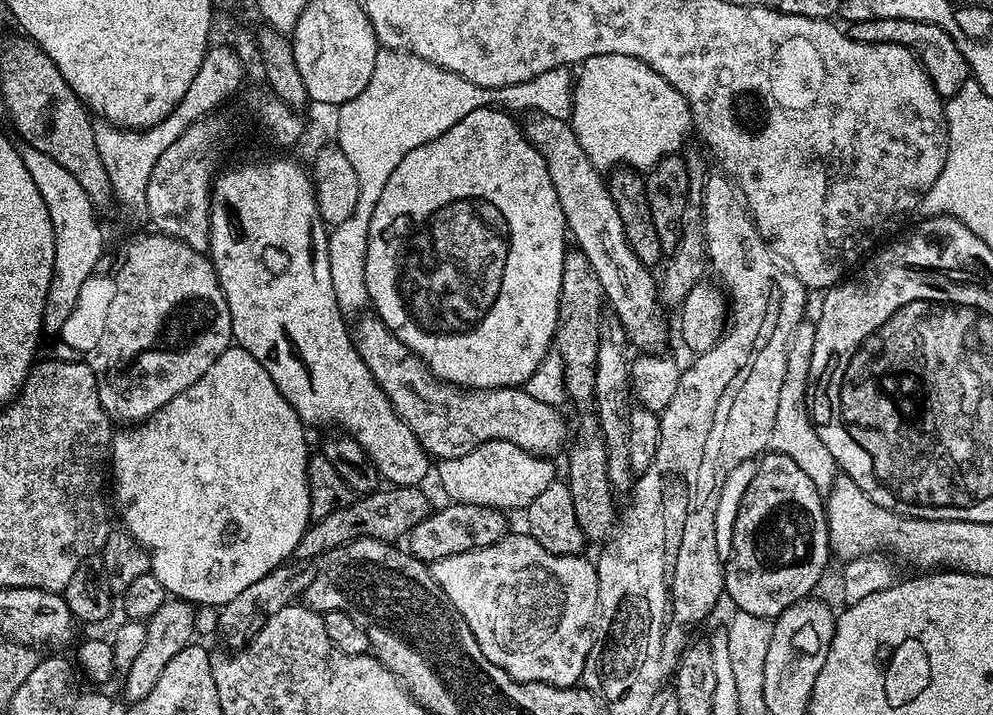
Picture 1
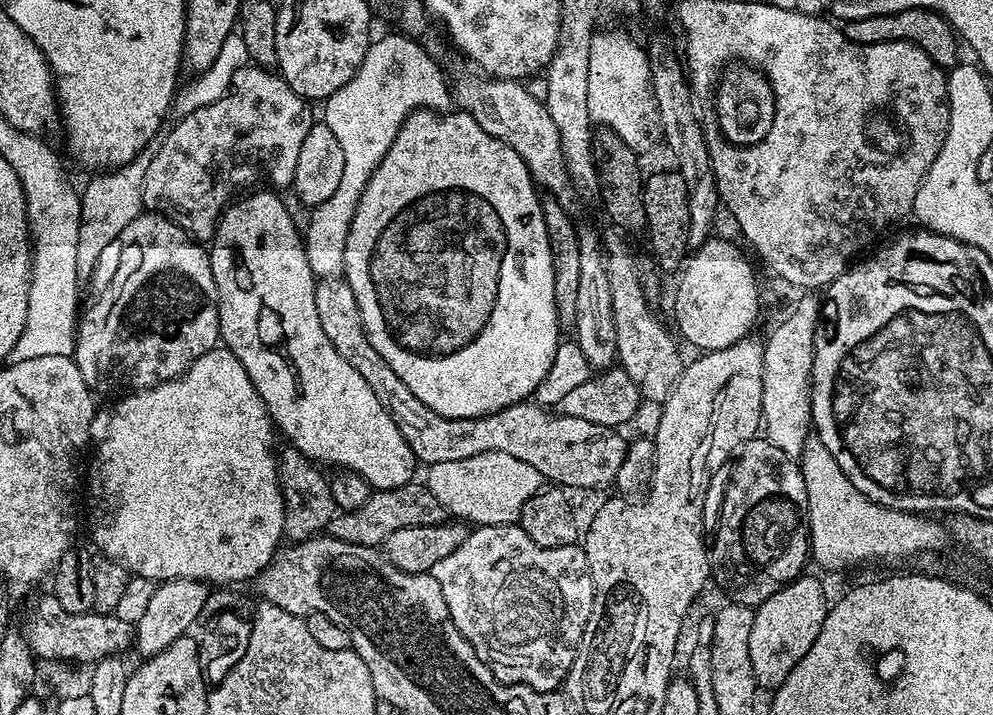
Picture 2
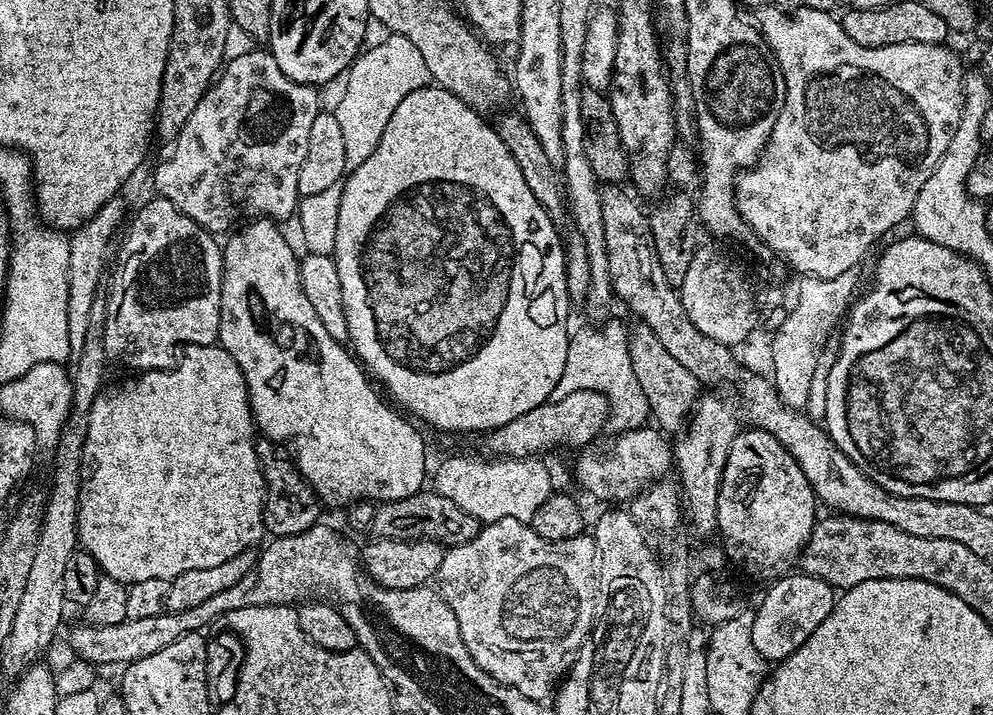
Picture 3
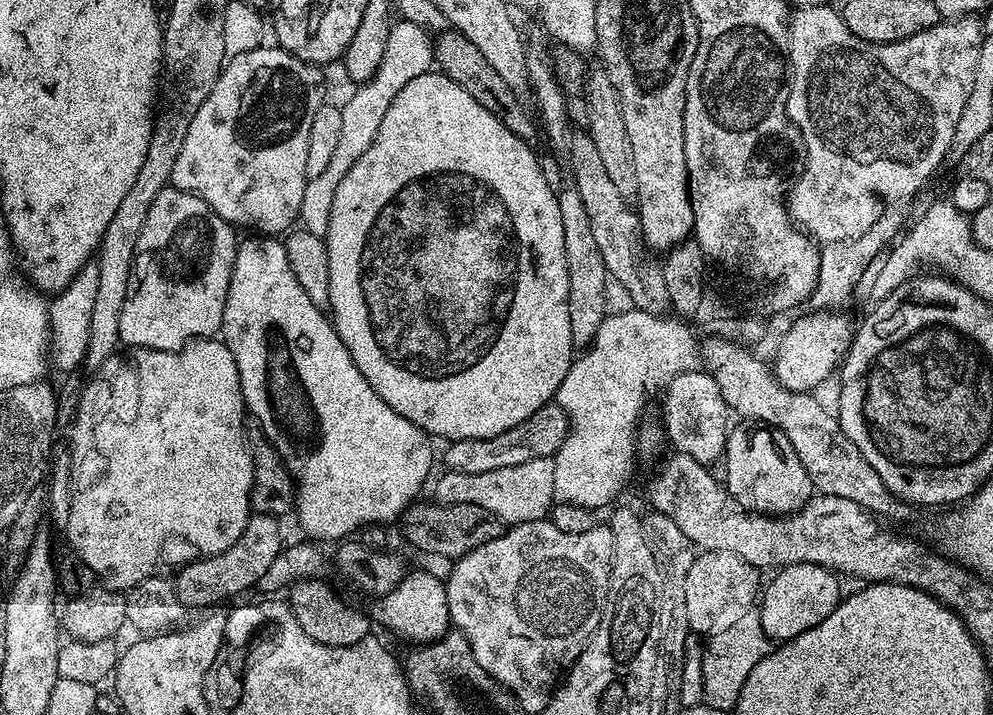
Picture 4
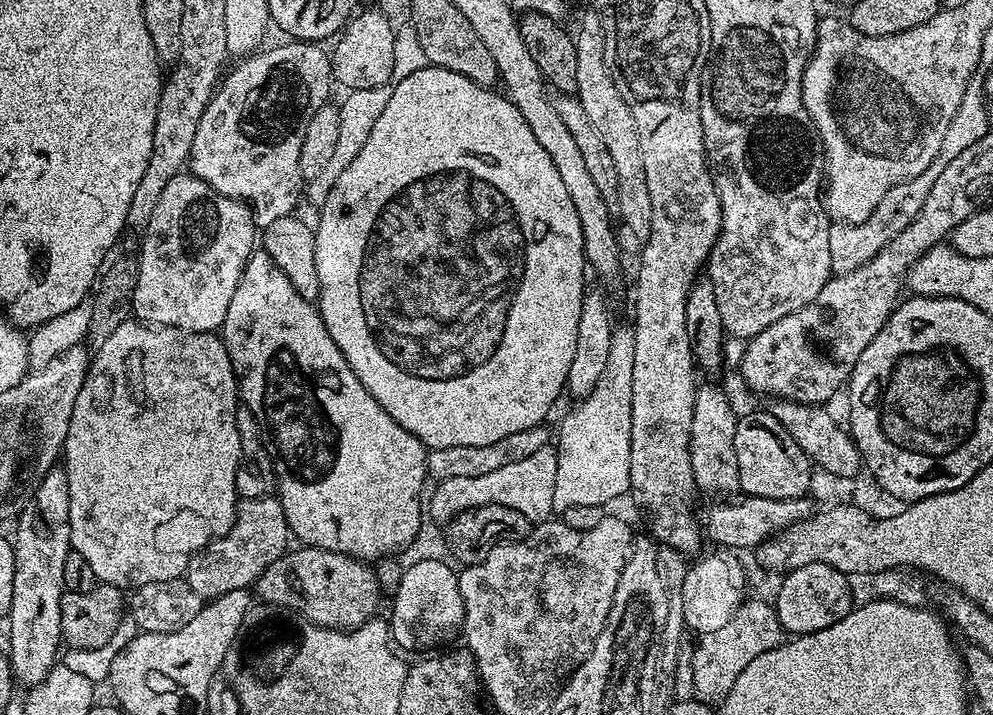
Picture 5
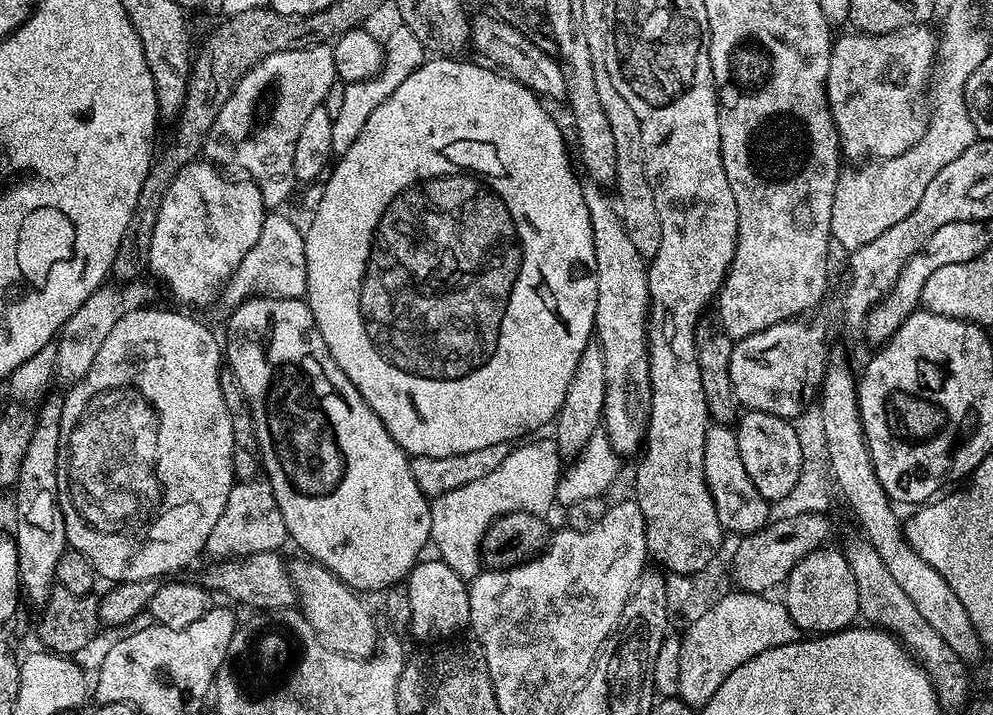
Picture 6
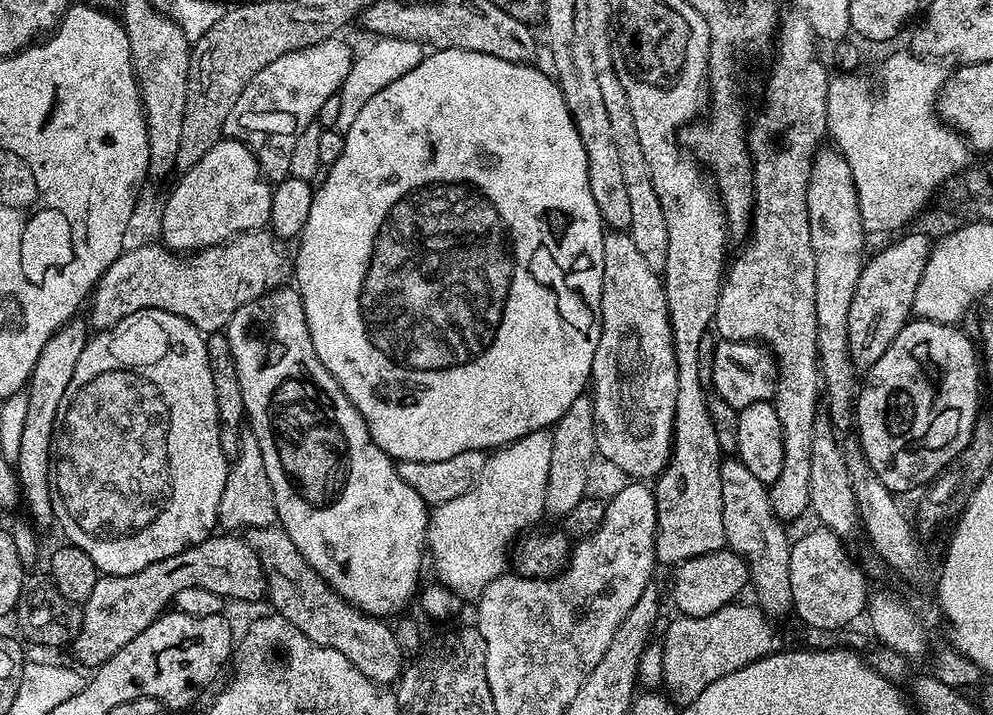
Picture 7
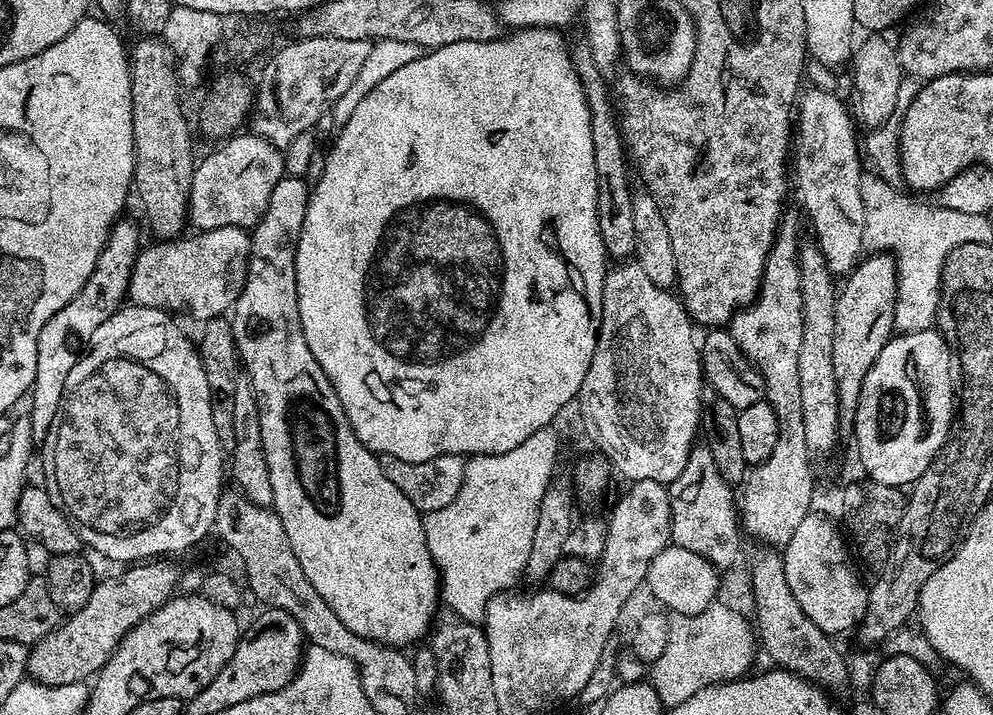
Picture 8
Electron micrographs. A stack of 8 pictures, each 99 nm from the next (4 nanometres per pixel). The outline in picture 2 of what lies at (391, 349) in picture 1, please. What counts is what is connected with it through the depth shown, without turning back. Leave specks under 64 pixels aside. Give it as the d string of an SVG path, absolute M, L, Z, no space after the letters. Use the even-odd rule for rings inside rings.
M325 276L317 279L314 306L318 310L318 322L322 322L322 330L326 330L326 338L330 338L334 350L338 350L338 354L342 354L342 358L346 358L346 362L350 362L350 366L354 366L354 370L358 370L358 374L362 374L366 386L370 386L370 390L374 390L378 402L382 402L384 409L392 415L402 438L406 438L410 450L421 465L431 466L438 462L458 462L458 458L474 458L474 454L501 452L534 466L534 470L538 470L541 478L565 490L604 488L607 484L608 487L615 485L618 466L622 466L629 445L627 439L623 440L619 436L620 432L617 429L595 425L594 422L586 422L581 418L561 414L554 415L552 420L551 416L543 412L540 409L543 407L536 402L511 404L508 408L491 412L488 416L476 416L473 420L446 418L432 410L430 406L426 406L426 402L414 398L414 394L410 394L410 386L406 386L406 382L402 382L402 378L398 378L398 374L394 374L394 370L390 370L390 366L386 366L386 358L382 358L382 354L378 354L378 350L374 346L370 346L368 336L362 326L362 314L358 310L354 290L350 290L347 280L340 276Z

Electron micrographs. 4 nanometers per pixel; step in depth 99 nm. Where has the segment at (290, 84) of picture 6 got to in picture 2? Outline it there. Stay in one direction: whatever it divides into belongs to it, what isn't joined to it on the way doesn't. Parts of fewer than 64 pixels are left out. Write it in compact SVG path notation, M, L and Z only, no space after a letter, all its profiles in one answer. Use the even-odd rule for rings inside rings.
M259 66L238 69L222 98L185 111L185 116L163 133L141 187L143 207L168 217L193 240L211 241L217 220L237 194L261 186L281 190L295 181L298 154L314 123L308 108L309 101L294 94L287 80L275 71Z

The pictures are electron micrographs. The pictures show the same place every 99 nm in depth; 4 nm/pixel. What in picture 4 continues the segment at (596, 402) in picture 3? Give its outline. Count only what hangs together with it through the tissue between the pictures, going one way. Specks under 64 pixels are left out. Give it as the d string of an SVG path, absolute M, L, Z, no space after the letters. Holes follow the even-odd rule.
M555 404L540 407L526 422L511 427L503 434L488 439L460 439L451 441L445 448L445 467L466 474L484 474L507 466L532 462L535 458L553 457L568 436L568 416Z

